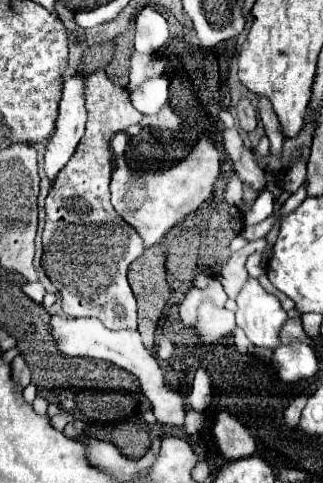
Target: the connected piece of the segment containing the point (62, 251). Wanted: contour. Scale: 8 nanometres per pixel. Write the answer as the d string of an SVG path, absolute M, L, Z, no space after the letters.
M96 70L86 80L86 134L80 140L72 160L60 170L52 182L46 198L46 228L44 228L44 256L42 268L50 282L56 286L62 310L68 318L98 318L110 330L136 330L136 298L128 284L128 266L144 252L142 238L134 228L124 228L124 220L110 204L110 176L112 176L112 150L110 138L114 132L124 130L142 120L142 114L132 106L128 92L114 84L104 70Z

